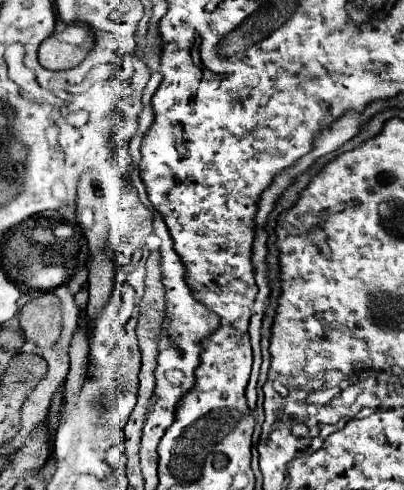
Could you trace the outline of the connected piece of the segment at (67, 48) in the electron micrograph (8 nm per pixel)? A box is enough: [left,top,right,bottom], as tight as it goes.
[38,37,86,71]

